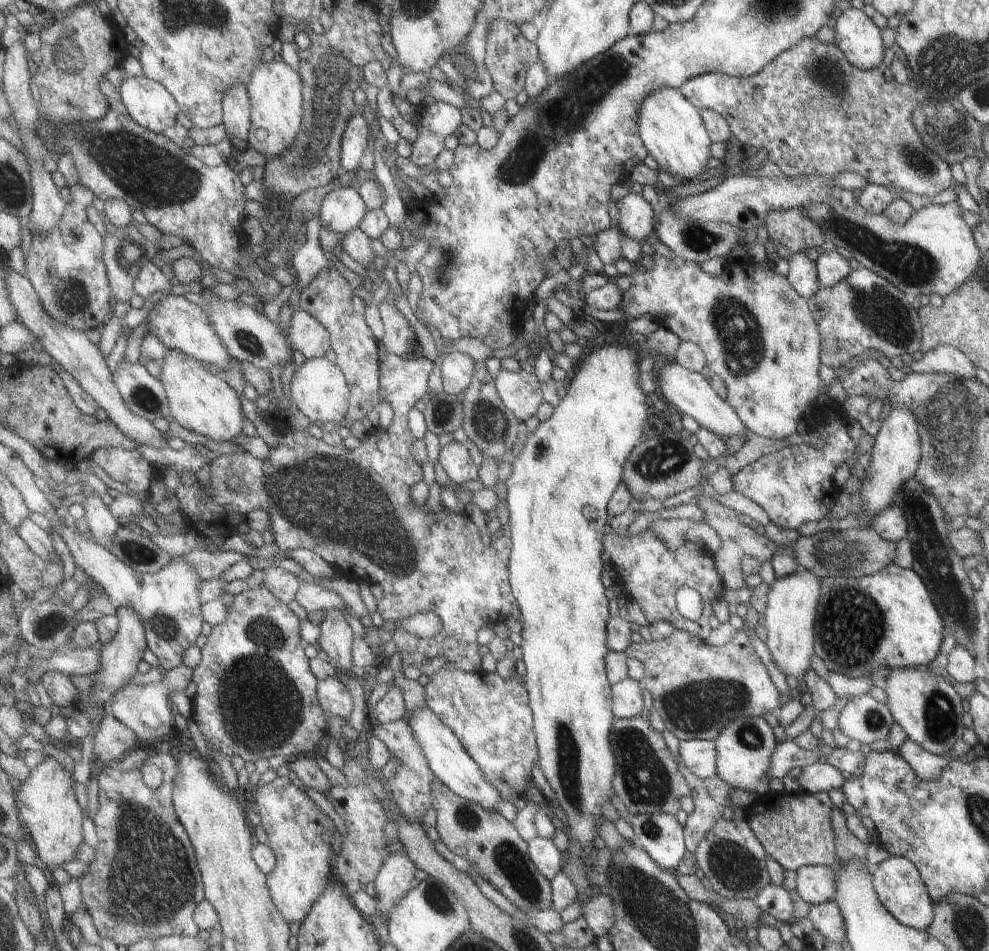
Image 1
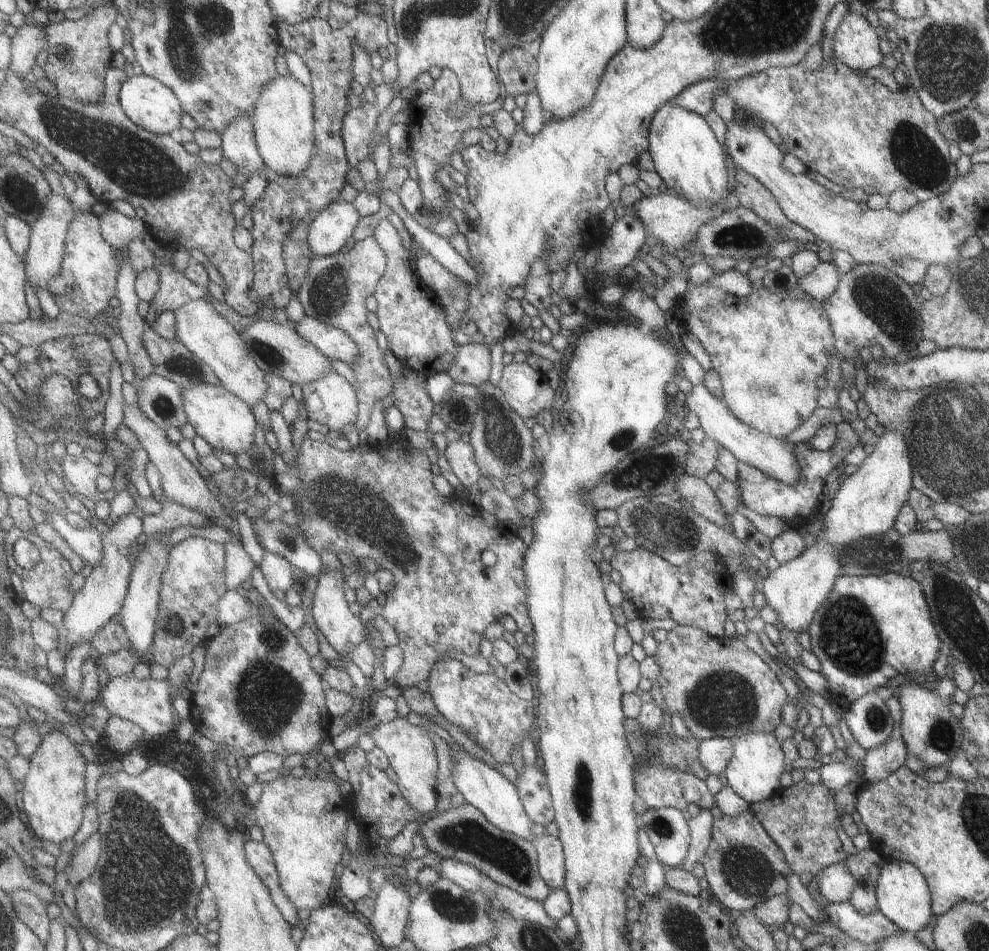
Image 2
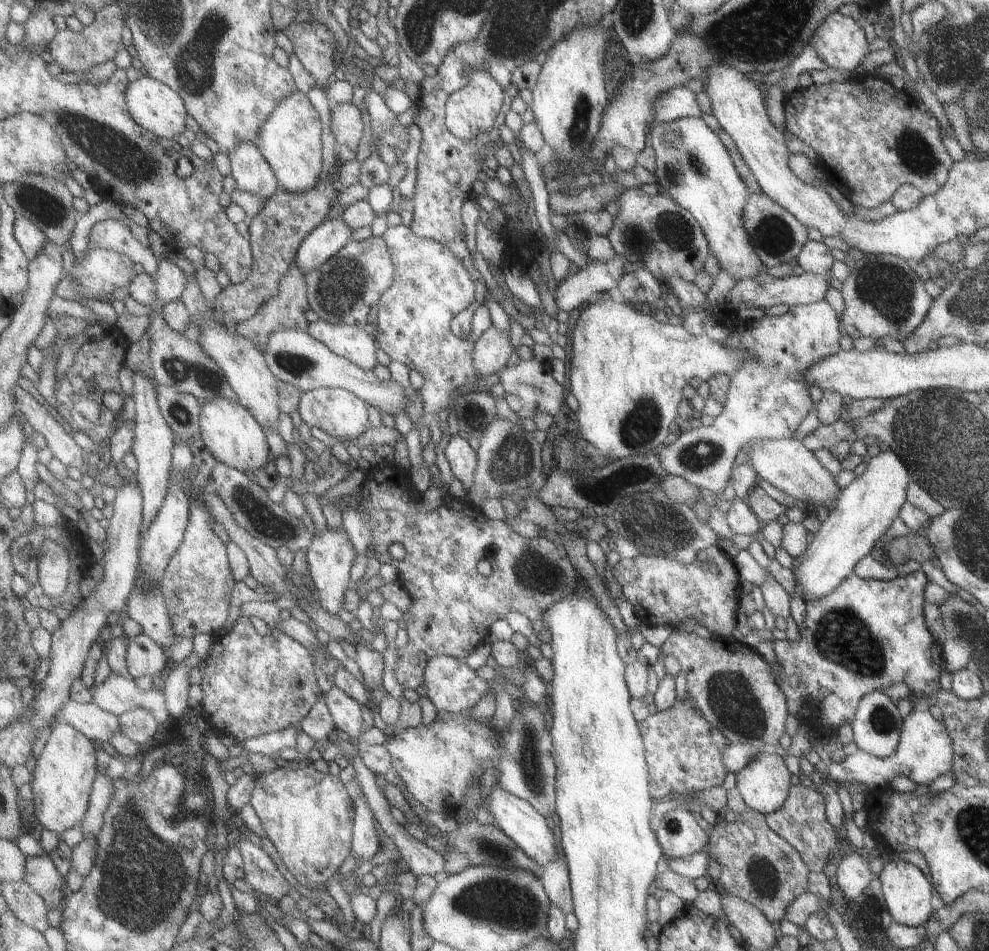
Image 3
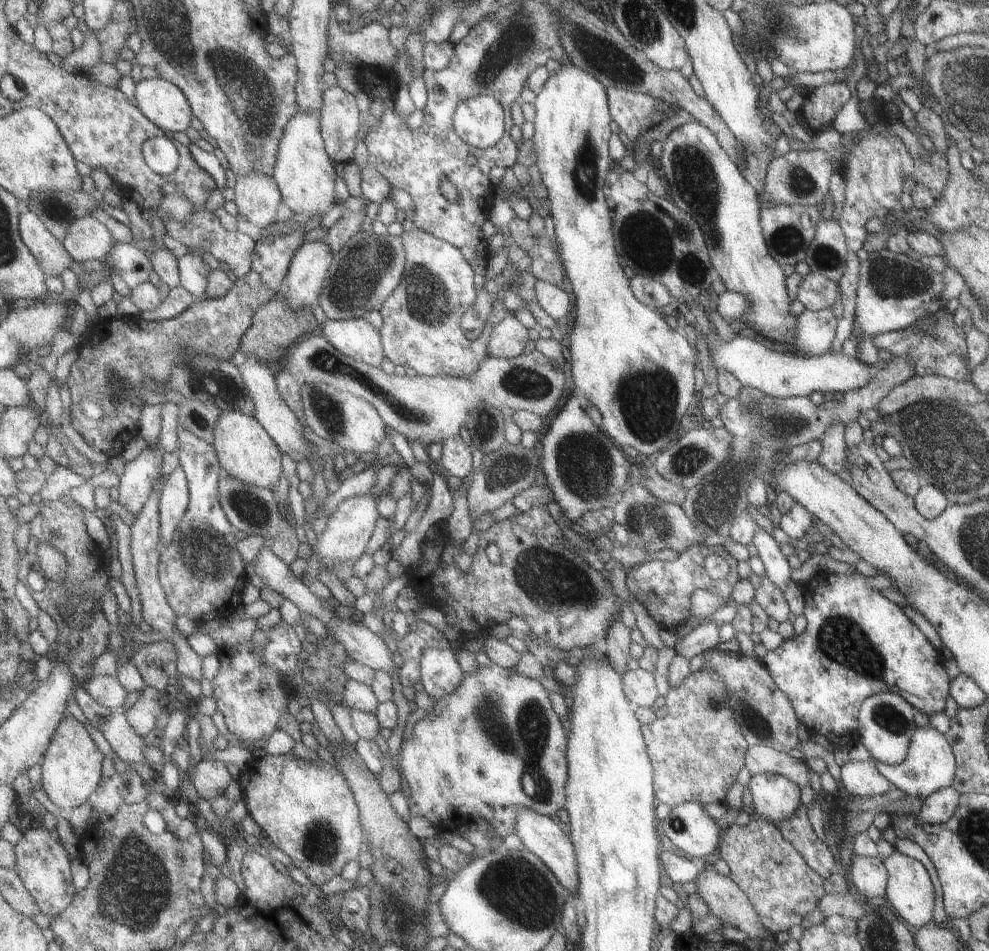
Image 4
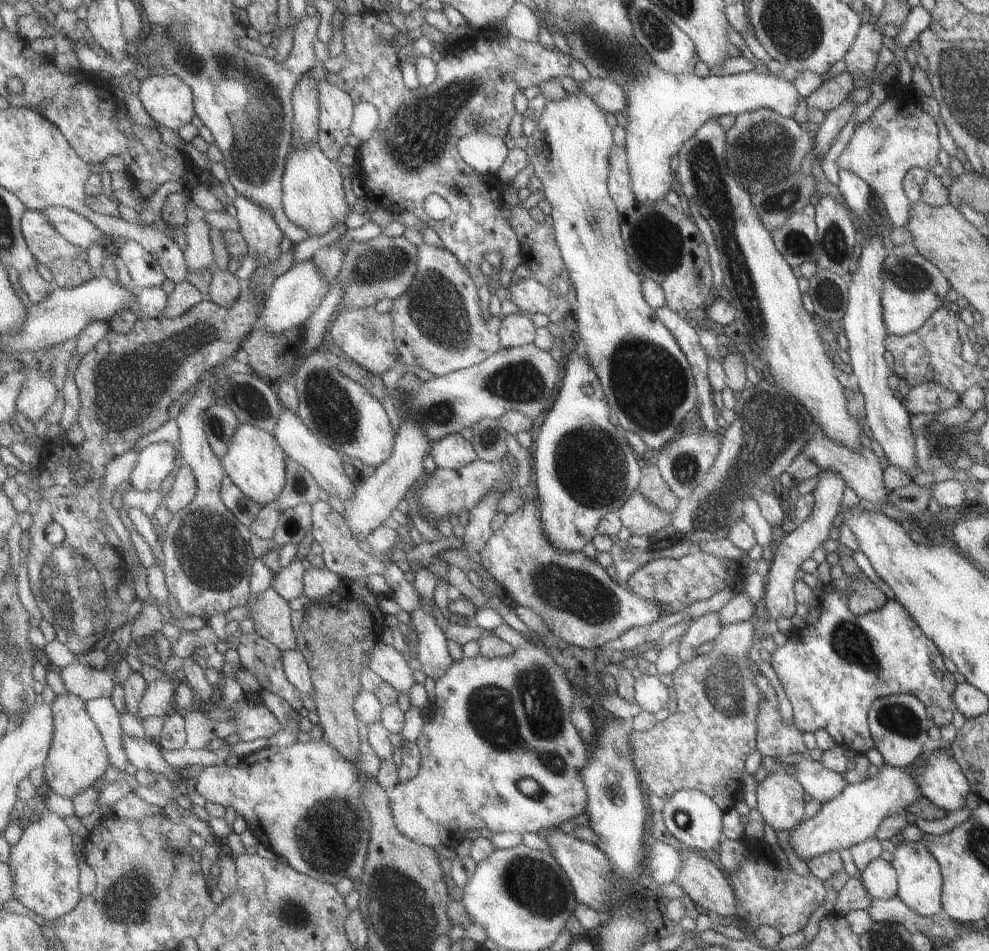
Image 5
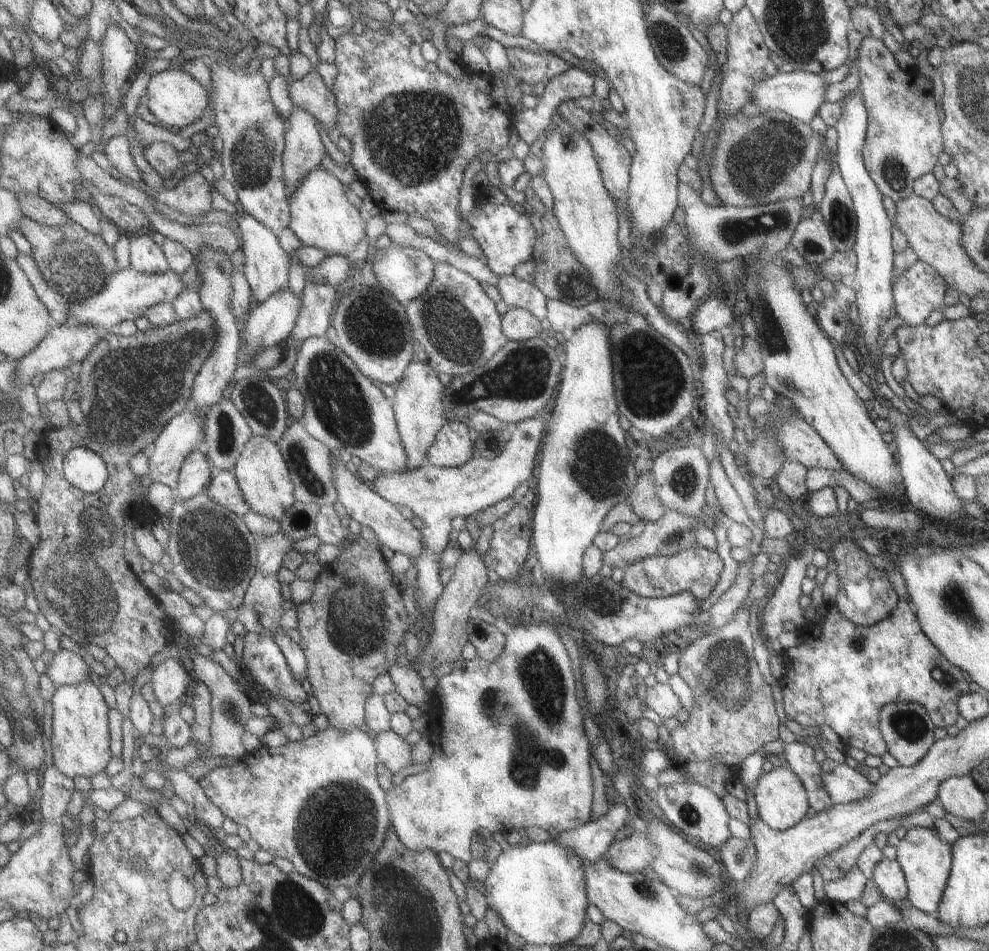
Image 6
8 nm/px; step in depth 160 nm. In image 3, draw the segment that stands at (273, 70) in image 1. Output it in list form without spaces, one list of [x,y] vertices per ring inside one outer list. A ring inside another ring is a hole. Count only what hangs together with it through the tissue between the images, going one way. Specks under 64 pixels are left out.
[[[295,90],[279,102],[279,106],[263,124],[262,130],[259,130],[257,144],[270,163],[280,188],[289,192],[307,193],[319,185],[325,169],[321,134],[323,134],[321,114],[309,102],[307,94]]]

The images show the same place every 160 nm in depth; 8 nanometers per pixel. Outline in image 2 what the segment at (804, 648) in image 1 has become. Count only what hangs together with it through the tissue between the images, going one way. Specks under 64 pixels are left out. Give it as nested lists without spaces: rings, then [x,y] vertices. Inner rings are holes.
[[[885,429],[872,443],[871,453],[839,485],[829,510],[825,512],[823,526],[815,542],[796,558],[763,575],[764,607],[769,607],[777,614],[776,627],[789,630],[795,636],[807,632],[813,614],[841,575],[843,550],[851,542],[859,541],[859,538],[882,534],[892,528],[897,512],[906,504],[912,490],[913,478],[903,436],[895,430]]]

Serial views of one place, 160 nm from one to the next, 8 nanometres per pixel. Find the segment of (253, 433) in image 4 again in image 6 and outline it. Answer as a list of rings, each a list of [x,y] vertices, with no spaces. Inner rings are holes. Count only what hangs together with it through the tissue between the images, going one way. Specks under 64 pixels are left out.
[[[254,435],[247,441],[233,472],[246,501],[249,503],[250,510],[257,514],[281,522],[287,510],[297,501],[297,490],[292,481],[290,466],[286,463],[286,458],[283,458],[278,443],[267,437]]]

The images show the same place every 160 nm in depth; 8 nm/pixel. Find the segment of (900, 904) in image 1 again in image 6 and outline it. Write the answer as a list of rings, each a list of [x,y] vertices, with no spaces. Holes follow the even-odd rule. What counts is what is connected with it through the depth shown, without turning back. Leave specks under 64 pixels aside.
[[[907,827],[906,833],[899,839],[896,844],[896,856],[895,860],[901,867],[903,873],[906,889],[907,889],[907,900],[909,904],[924,913],[935,914],[939,899],[945,886],[947,877],[950,873],[951,868],[951,849],[950,844],[943,844],[936,834],[931,831],[932,828],[925,827]]]

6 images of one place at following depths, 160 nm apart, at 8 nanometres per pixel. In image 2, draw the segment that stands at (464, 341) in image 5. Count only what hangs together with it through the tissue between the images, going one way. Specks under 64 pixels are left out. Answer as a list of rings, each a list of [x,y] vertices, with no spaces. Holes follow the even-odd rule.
[[[387,218],[379,221],[373,238],[388,257],[386,272],[379,280],[373,296],[378,303],[375,313],[380,331],[385,335],[389,349],[403,366],[413,368],[428,378],[439,372],[448,373],[459,354],[460,346],[445,322],[445,308],[435,292],[421,282],[416,266],[409,262],[409,250],[403,246],[397,228]]]

